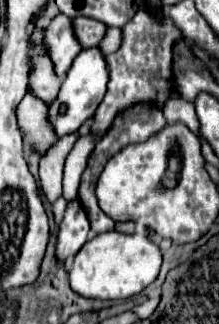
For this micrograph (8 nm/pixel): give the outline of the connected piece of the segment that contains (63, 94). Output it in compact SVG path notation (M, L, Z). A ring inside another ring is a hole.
M99 48L81 50L79 56L75 58L71 70L67 72L65 82L61 84L57 100L49 106L47 120L53 126L57 138L77 132L81 128L81 124L85 124L95 114L97 106L101 104L101 100L105 96L105 86L107 86L107 66L103 64L101 50ZM61 108L65 108L65 110L61 110Z

